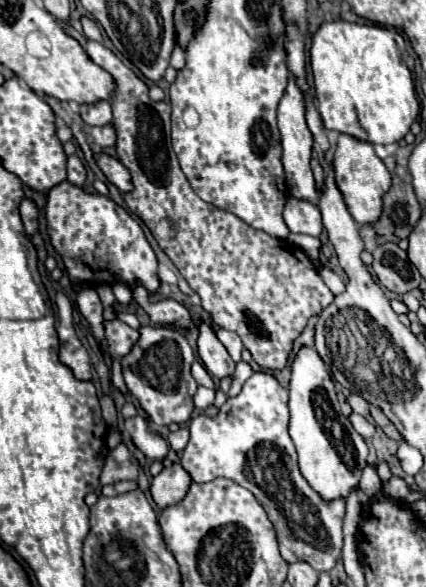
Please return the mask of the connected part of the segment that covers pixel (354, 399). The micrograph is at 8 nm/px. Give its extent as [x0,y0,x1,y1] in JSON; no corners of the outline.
[347,393,369,415]

